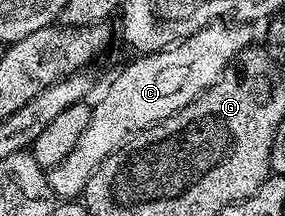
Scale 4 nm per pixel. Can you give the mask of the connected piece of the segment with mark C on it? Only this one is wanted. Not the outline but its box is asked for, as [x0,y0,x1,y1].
[48,20,254,200]

